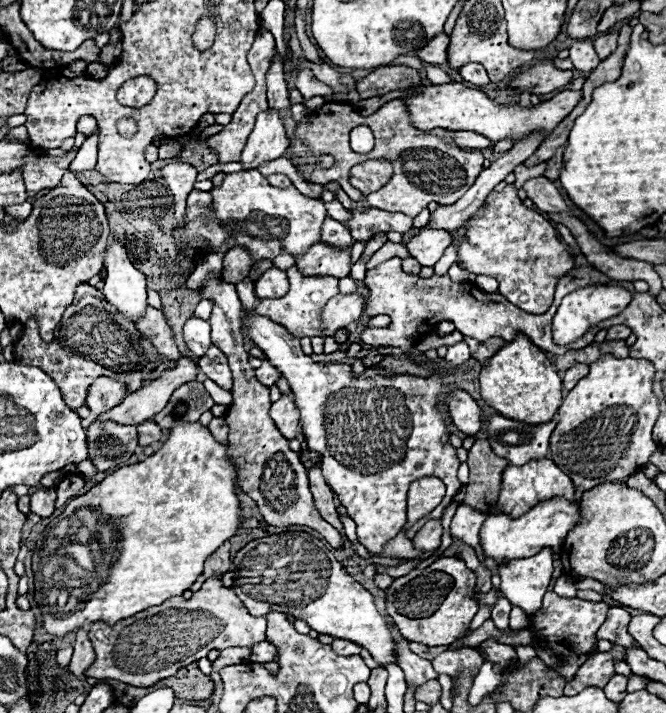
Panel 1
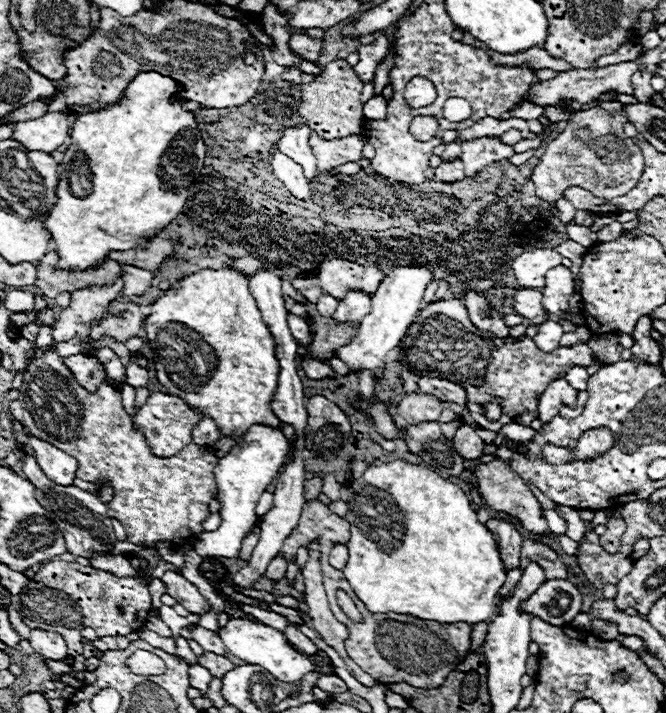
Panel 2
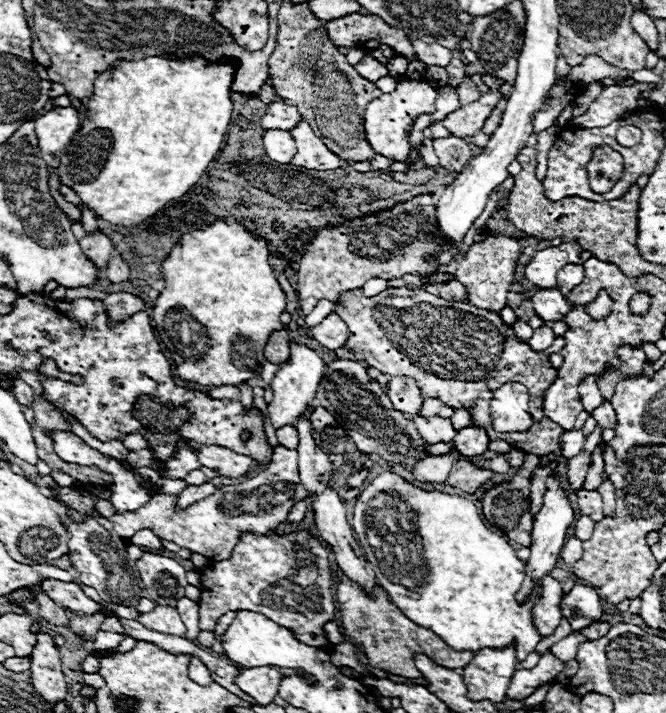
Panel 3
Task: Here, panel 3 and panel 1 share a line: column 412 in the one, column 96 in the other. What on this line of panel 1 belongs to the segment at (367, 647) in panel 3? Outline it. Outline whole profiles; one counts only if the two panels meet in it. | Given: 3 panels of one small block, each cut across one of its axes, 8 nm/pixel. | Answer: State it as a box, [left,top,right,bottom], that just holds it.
[88,576,266,686]

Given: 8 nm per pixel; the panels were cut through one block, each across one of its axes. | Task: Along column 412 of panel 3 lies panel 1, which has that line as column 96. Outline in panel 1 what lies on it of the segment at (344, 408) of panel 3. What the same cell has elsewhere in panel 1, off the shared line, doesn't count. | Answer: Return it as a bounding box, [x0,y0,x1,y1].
[86,422,138,470]

